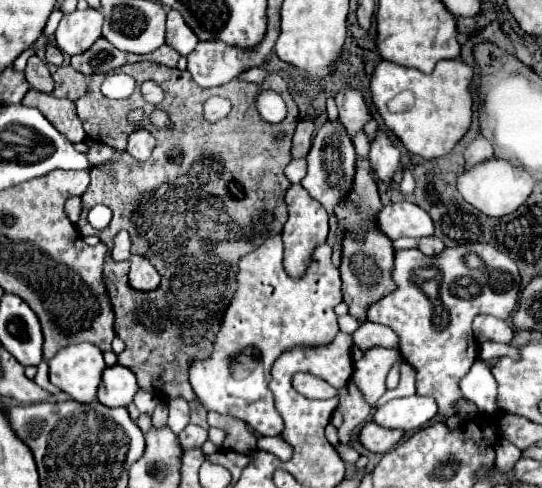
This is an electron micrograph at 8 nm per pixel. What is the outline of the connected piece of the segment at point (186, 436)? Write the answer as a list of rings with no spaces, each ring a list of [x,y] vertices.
[[[190,423],[182,433],[178,433],[178,441],[182,443],[182,449],[184,451],[194,449],[194,447],[200,447],[206,439],[208,439],[208,431],[204,427],[194,425],[194,423]]]

